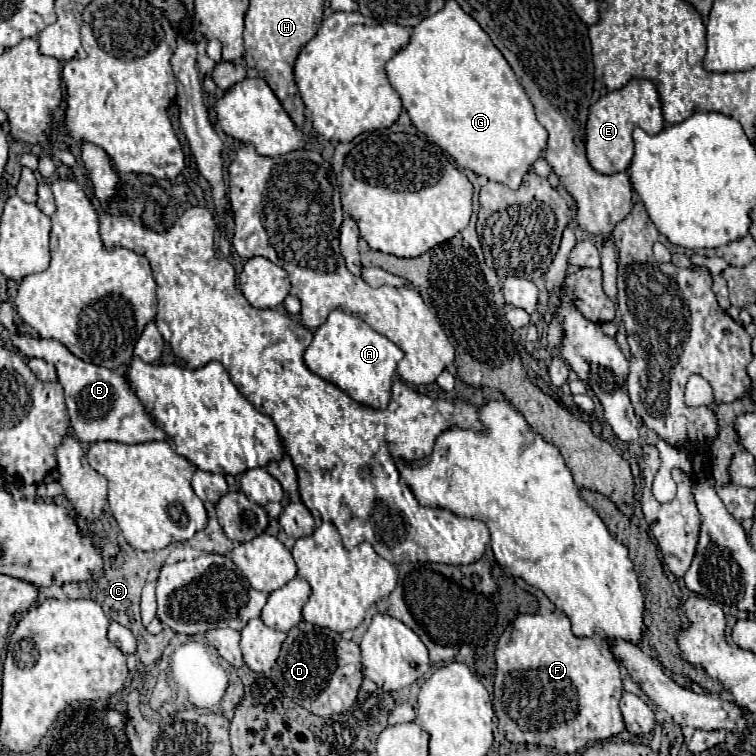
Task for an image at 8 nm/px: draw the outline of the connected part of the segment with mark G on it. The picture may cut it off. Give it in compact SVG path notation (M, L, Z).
M447 1L439 13L413 27L411 41L387 63L387 75L413 125L425 133L431 143L447 152L458 168L471 169L475 175L485 175L491 181L519 189L523 175L547 147L547 131L537 121L533 105L513 69L491 43L489 35L459 7L457 1Z

